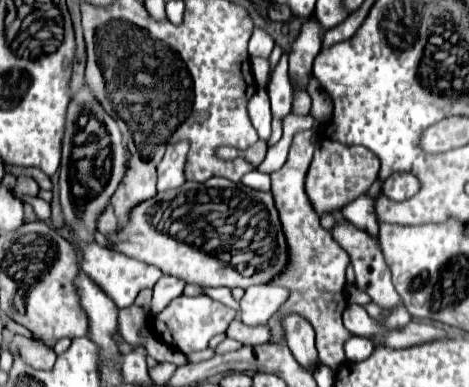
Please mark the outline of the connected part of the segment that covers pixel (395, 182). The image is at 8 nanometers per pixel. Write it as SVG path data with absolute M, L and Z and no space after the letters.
M395 172L391 174L385 184L383 184L383 192L393 198L393 200L407 200L411 198L413 194L417 194L419 190L419 182L413 174L407 174L407 172Z

